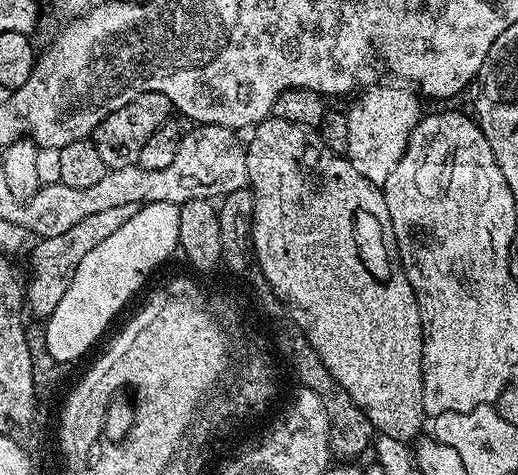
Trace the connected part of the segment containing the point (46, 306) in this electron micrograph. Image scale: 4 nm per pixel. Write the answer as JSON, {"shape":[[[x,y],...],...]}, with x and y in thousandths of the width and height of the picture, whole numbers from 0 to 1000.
{"shape":[[[226,432],[222,440],[203,440],[151,465],[151,474],[127,482],[127,491],[112,491],[112,499],[77,503],[71,520],[68,514],[58,528],[62,581],[50,587],[52,653],[60,661],[64,655],[77,676],[91,674],[93,663],[112,651],[112,634],[120,634],[127,608],[135,608],[135,592],[158,541],[166,541],[166,533],[174,533],[174,524],[183,524],[195,507],[205,507],[205,499],[220,493],[234,474],[243,474],[243,465],[259,457],[263,440],[259,432]]]}

